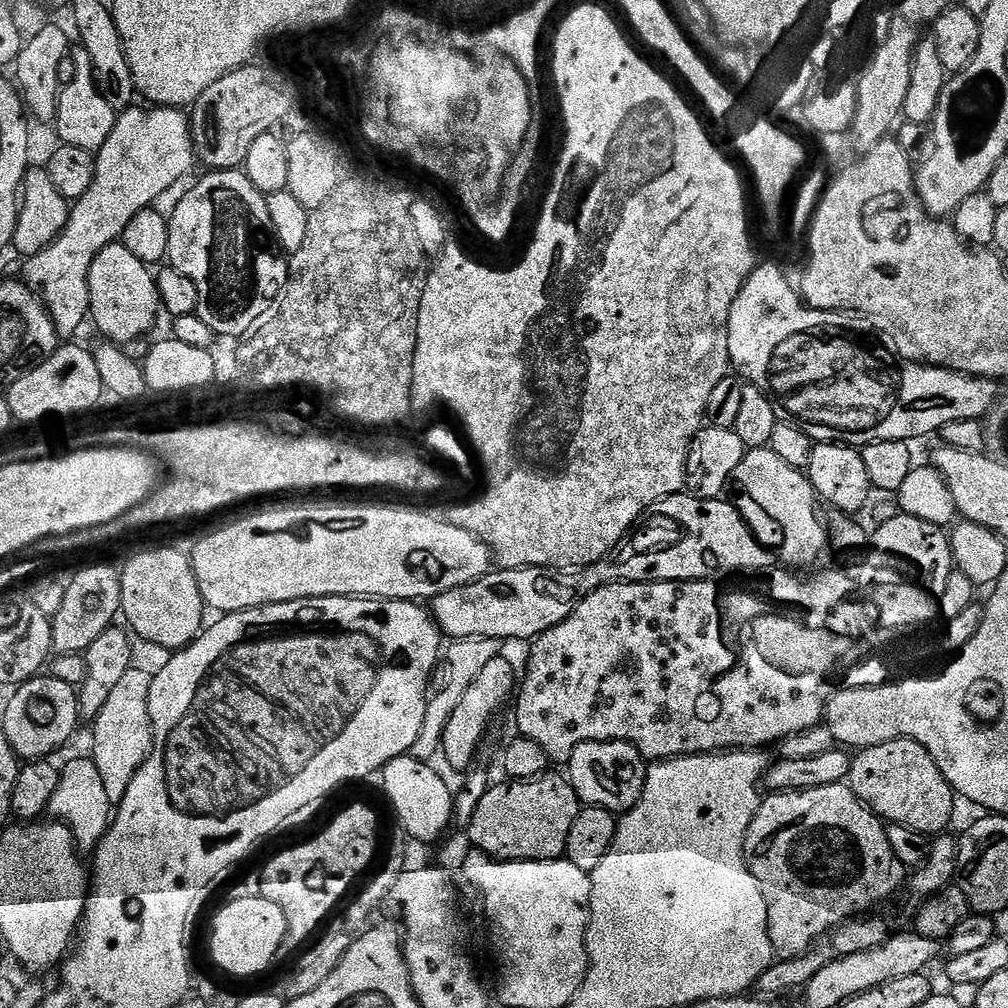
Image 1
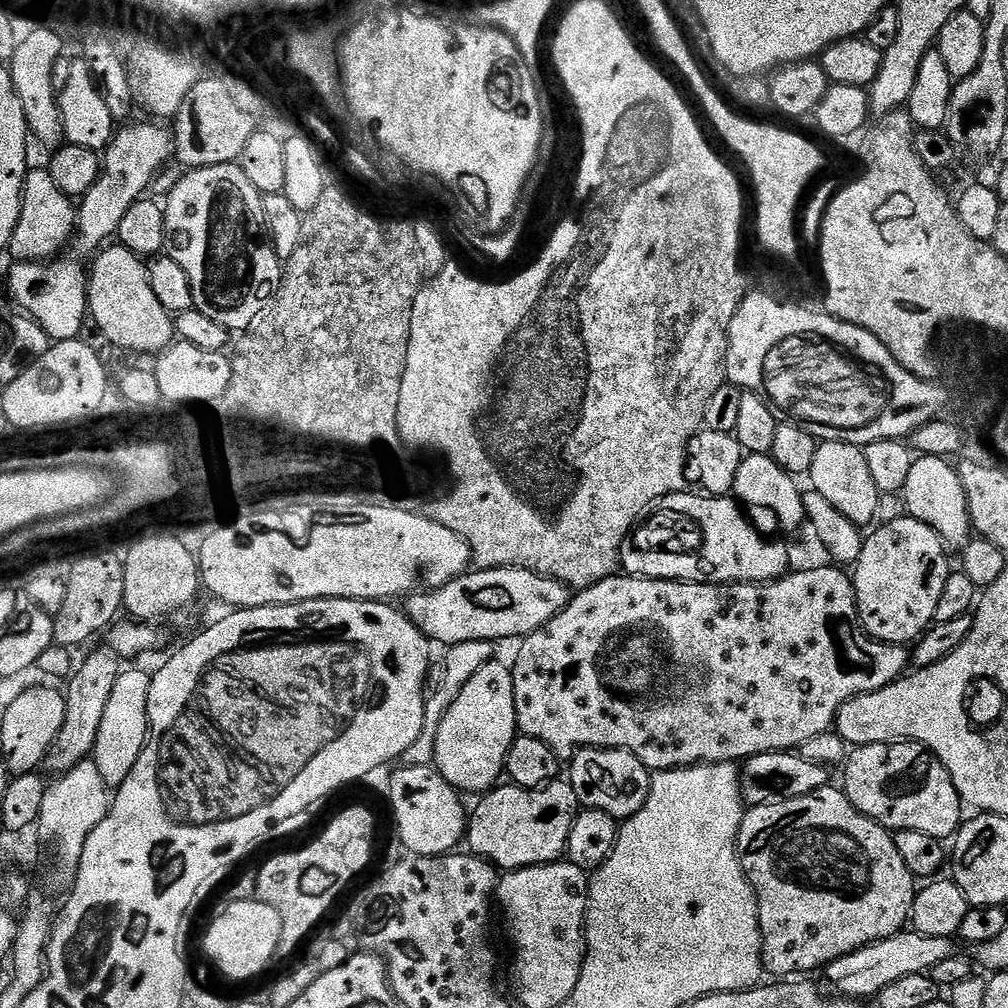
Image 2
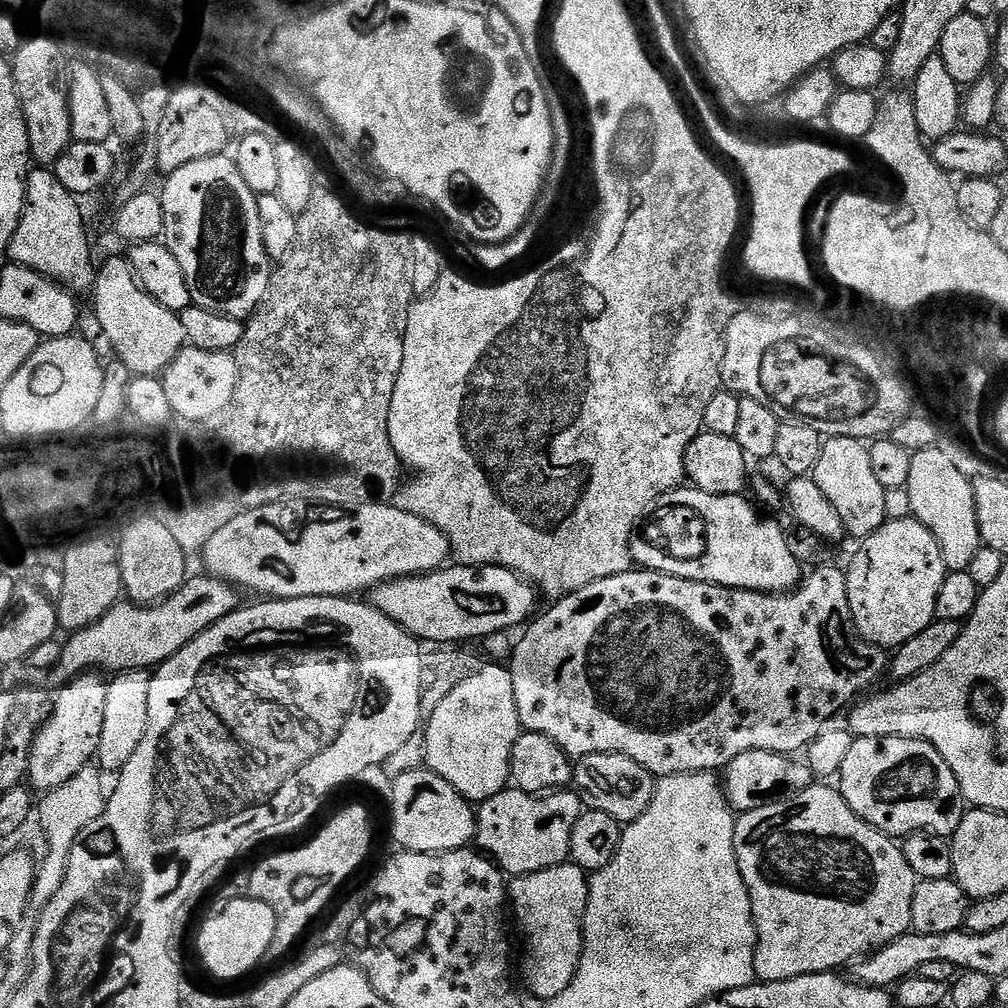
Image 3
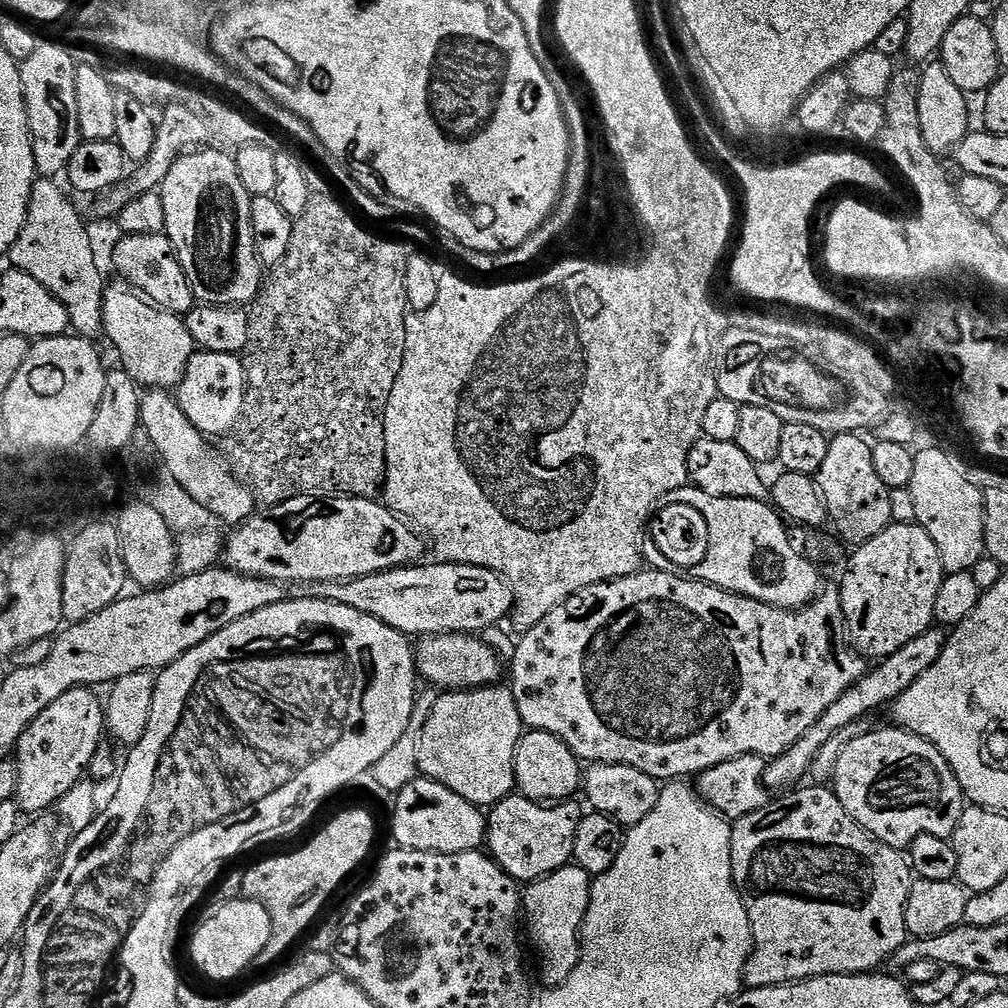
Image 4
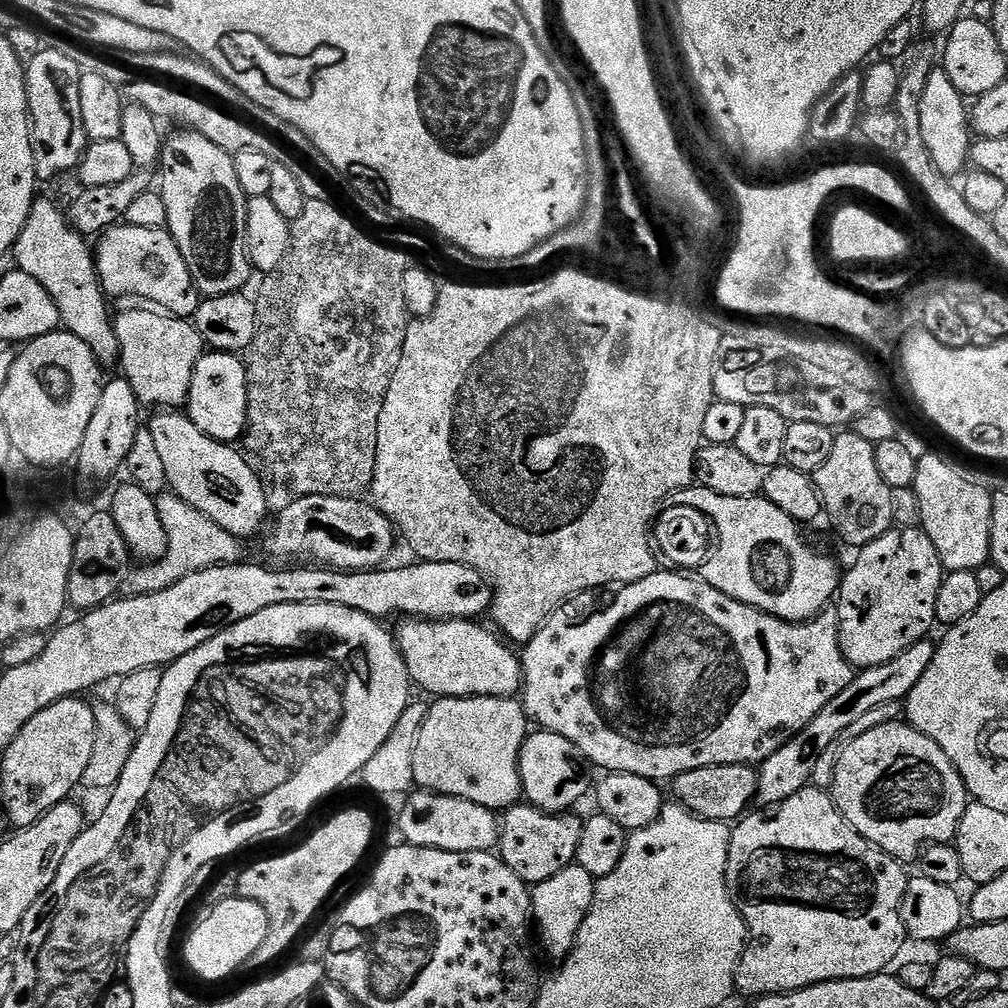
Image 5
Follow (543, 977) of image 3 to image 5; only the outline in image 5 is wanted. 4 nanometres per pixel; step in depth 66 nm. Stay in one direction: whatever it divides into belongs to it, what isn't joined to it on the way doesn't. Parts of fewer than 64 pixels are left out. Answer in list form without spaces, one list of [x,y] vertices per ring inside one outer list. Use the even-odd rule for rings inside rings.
[[[573,862],[569,868],[563,868],[561,872],[554,874],[554,878],[546,878],[546,882],[535,885],[535,887],[531,889],[534,928],[535,931],[536,928],[540,931],[540,940],[544,943],[544,948],[550,955],[567,958],[572,952],[572,947],[576,945],[576,939],[578,938],[578,930],[582,926],[582,922],[594,902],[595,893],[596,880],[586,870],[582,870],[580,865],[575,862]]]

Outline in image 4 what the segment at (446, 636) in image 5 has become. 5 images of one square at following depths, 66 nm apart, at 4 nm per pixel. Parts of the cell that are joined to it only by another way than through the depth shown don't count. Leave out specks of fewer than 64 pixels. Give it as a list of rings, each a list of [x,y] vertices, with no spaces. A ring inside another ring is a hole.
[[[452,632],[449,636],[429,636],[419,641],[415,654],[417,673],[441,690],[486,688],[501,683],[500,660],[479,635]]]

